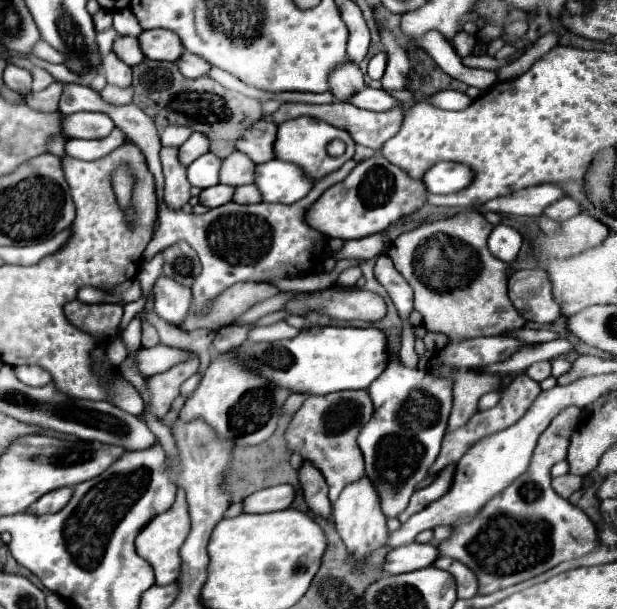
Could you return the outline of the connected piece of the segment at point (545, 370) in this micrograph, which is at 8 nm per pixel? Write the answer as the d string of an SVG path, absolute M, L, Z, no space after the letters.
M537 362L537 364L531 364L525 372L527 372L533 380L541 382L541 380L545 380L545 378L551 374L551 364L549 364L549 362Z

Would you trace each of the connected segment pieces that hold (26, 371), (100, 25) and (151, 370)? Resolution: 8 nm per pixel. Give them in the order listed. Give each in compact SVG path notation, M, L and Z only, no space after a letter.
M17 366L15 368L15 374L27 386L41 386L41 384L47 384L51 380L49 372L45 372L39 366Z
M101 8L97 14L93 14L93 22L95 22L95 28L97 28L99 32L105 30L105 28L109 28L109 26L111 26L111 12Z
M153 346L153 348L139 348L137 352L137 370L147 376L155 374L155 372L163 372L169 370L173 364L185 360L185 352L169 348L169 346Z

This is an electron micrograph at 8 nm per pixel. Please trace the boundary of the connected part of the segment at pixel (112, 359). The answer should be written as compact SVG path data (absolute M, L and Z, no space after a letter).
M113 338L111 342L107 342L107 348L105 348L105 356L109 360L111 366L119 366L125 358L127 358L127 352L125 352L125 346L119 338Z

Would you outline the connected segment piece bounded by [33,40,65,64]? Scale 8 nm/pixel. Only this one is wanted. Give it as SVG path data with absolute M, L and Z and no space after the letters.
M39 40L35 46L33 46L33 54L41 60L47 60L47 62L53 62L53 64L63 64L65 60L59 56L59 52L55 48L51 48L47 42Z

